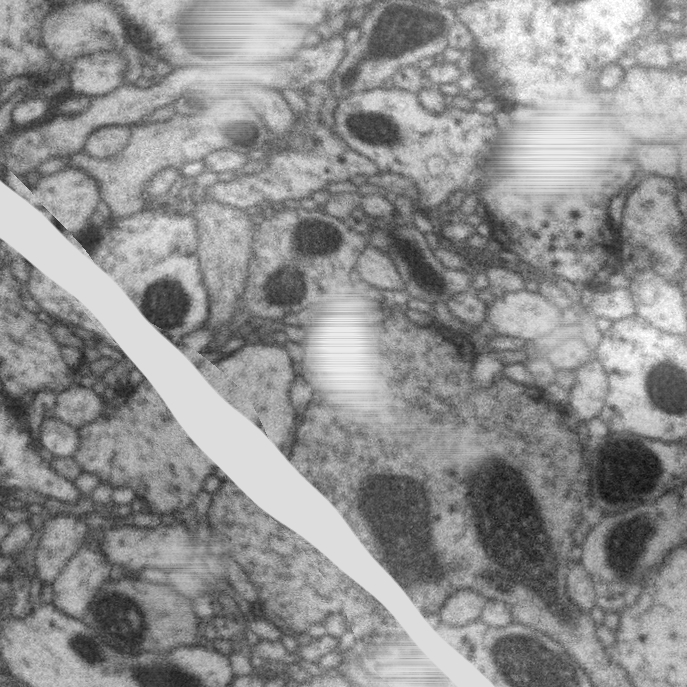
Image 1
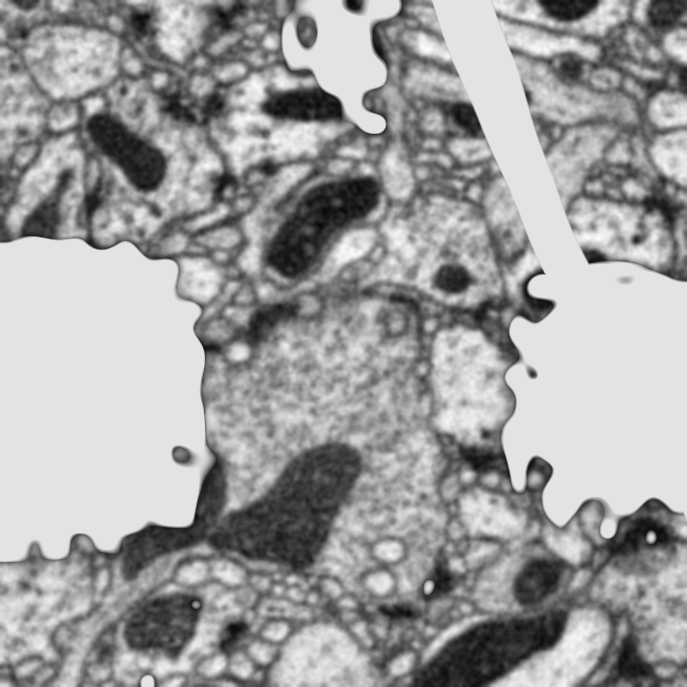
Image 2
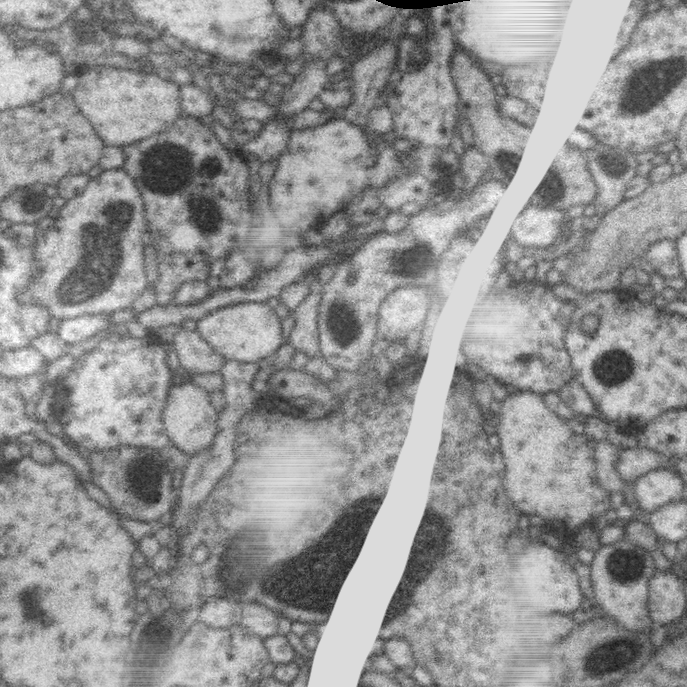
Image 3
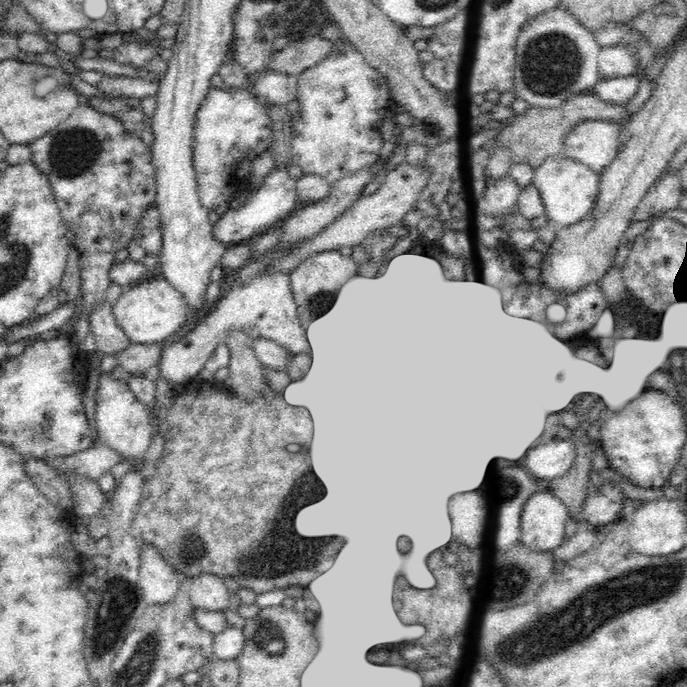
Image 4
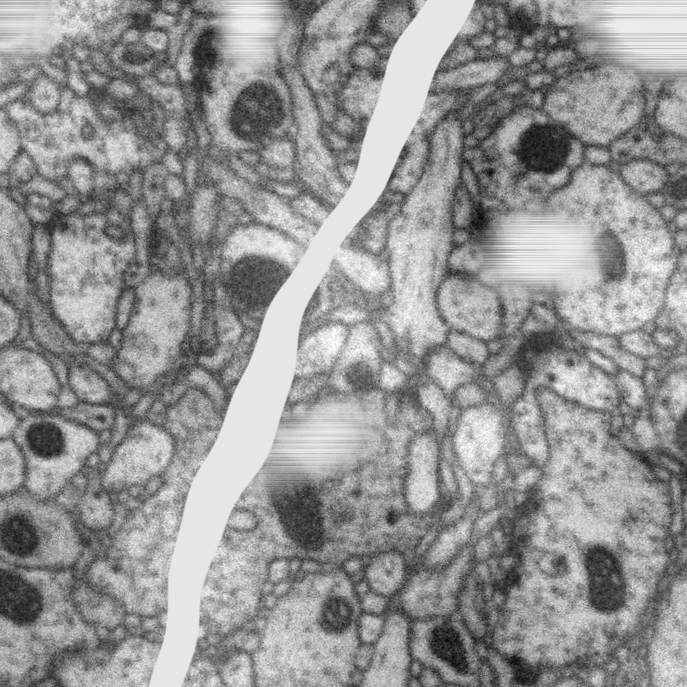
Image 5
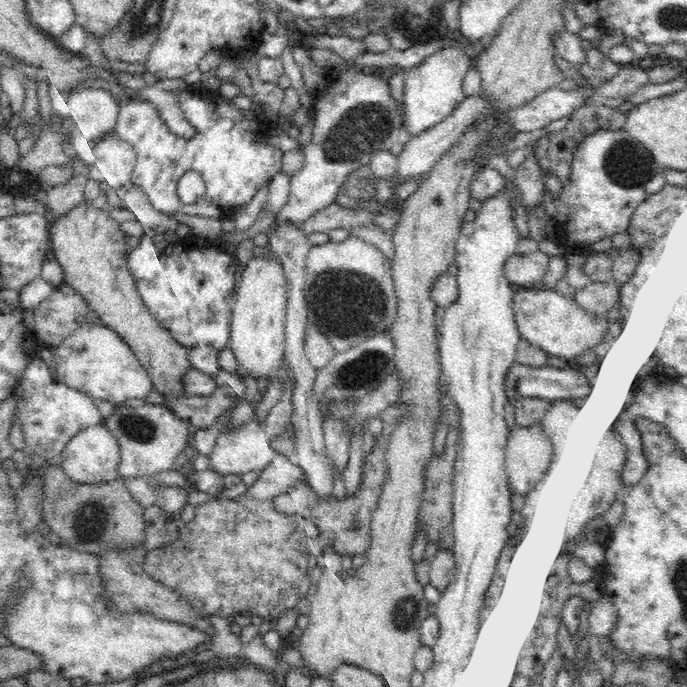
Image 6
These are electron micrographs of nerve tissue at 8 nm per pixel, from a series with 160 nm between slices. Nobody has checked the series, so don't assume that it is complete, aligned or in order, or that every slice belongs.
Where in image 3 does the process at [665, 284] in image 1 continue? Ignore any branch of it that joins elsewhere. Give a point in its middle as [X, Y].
[72, 332]

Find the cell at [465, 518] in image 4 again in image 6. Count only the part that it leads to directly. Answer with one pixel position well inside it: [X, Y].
[250, 447]

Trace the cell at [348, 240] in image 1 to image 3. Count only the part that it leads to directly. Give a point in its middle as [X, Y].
[520, 337]

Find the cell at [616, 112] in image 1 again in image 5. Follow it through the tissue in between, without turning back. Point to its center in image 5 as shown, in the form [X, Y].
[598, 105]

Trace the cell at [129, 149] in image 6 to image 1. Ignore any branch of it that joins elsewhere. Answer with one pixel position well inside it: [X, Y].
[62, 204]

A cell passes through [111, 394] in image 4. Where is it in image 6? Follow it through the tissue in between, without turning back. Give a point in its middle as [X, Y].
[527, 454]

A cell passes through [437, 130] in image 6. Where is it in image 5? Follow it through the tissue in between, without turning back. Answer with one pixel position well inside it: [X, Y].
[480, 72]

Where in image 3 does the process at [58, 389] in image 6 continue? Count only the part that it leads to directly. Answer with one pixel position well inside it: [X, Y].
[673, 522]

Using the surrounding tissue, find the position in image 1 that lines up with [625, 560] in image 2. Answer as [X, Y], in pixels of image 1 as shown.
[22, 578]

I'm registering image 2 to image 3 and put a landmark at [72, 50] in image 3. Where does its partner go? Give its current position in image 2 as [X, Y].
[14, 17]

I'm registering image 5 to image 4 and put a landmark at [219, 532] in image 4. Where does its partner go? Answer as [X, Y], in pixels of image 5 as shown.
[384, 518]

